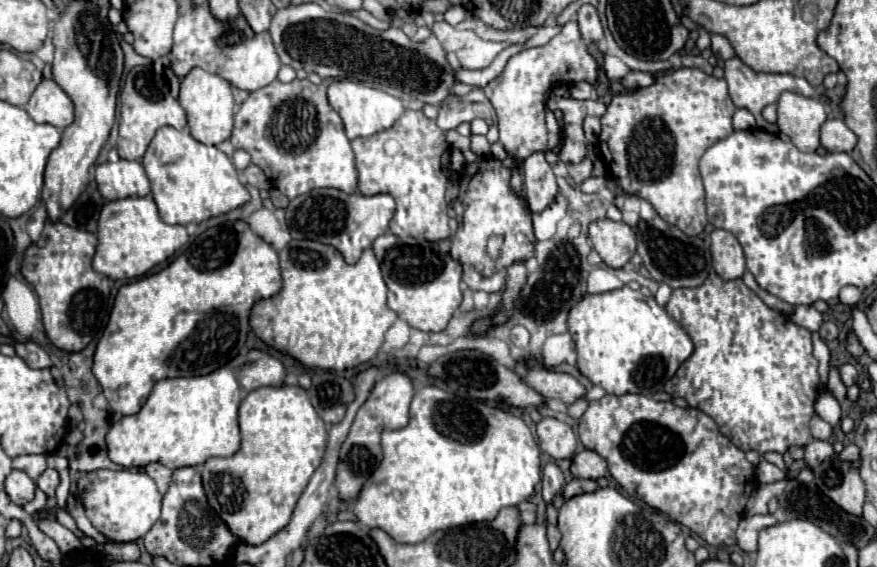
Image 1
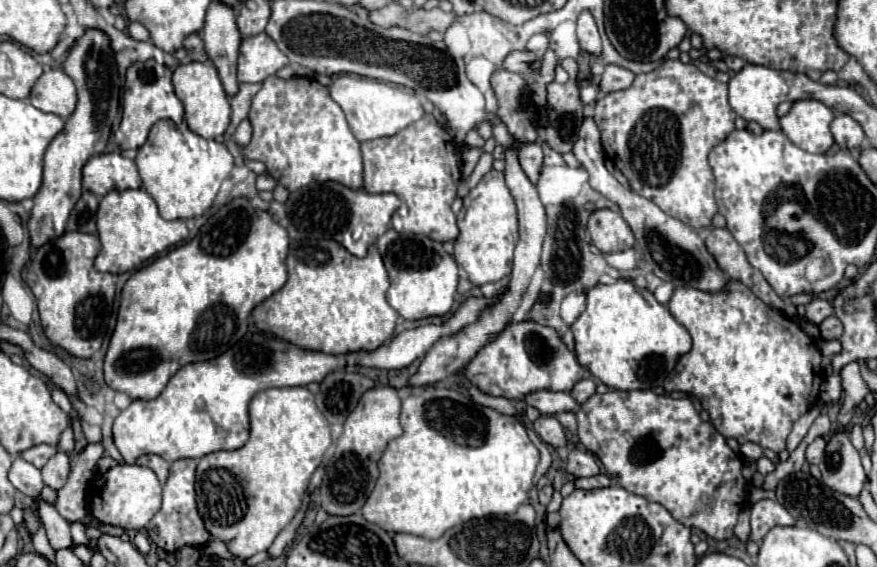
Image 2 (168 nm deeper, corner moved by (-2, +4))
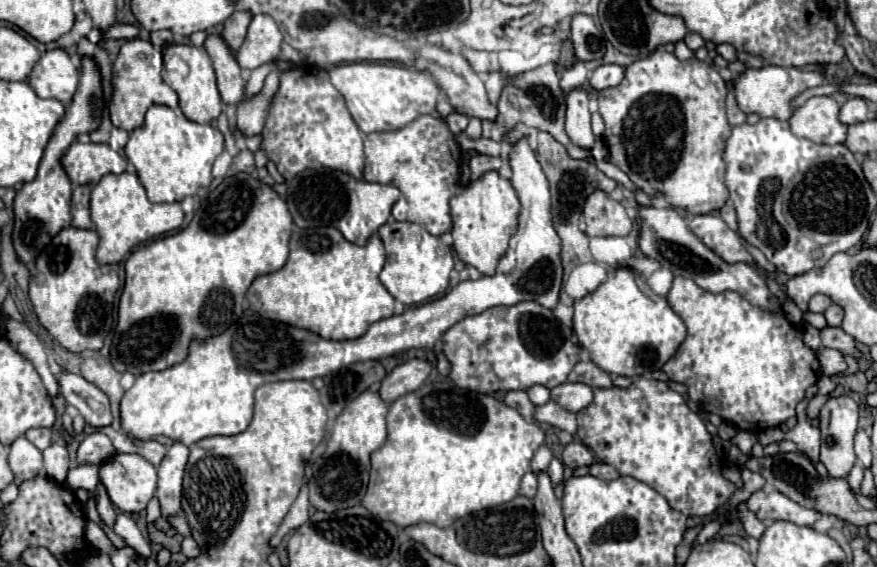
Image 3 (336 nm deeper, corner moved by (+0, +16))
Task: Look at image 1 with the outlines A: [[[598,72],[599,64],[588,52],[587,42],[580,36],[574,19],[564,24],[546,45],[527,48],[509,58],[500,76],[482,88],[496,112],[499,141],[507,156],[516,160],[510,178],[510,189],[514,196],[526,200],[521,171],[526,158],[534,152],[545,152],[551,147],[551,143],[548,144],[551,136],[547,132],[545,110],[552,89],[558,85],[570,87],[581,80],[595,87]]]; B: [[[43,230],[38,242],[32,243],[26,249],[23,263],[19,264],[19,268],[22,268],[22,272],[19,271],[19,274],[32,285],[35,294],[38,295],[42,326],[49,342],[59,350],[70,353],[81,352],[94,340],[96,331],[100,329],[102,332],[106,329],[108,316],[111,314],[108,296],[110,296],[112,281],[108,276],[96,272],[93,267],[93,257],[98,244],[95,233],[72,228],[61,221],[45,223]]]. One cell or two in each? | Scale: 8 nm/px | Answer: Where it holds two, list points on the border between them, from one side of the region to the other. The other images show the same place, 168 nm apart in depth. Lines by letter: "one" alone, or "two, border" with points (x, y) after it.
A: one
B: one

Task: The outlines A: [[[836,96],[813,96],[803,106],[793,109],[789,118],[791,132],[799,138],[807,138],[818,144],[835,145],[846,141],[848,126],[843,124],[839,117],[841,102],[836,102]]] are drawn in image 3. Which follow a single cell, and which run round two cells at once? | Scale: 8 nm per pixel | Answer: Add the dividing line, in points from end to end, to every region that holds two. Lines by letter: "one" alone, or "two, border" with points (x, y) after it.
A: one

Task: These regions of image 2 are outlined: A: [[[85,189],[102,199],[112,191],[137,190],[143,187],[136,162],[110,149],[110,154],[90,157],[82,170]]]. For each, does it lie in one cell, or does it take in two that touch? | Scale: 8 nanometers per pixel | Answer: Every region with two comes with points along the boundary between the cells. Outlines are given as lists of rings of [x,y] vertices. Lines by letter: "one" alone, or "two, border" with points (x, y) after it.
A: one

